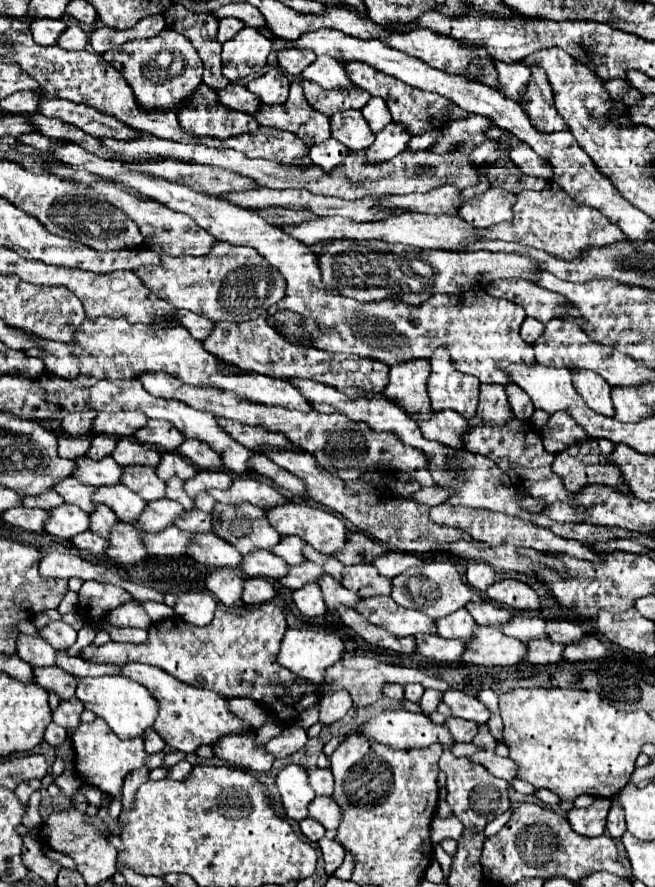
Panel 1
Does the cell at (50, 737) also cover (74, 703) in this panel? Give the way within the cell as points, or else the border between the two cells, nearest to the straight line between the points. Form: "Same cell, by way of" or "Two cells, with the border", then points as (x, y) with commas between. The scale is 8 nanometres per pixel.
Two cells, with the border (53, 722), (57, 723), (58, 725), (61, 725), (62, 727), (65, 727), (69, 734)

